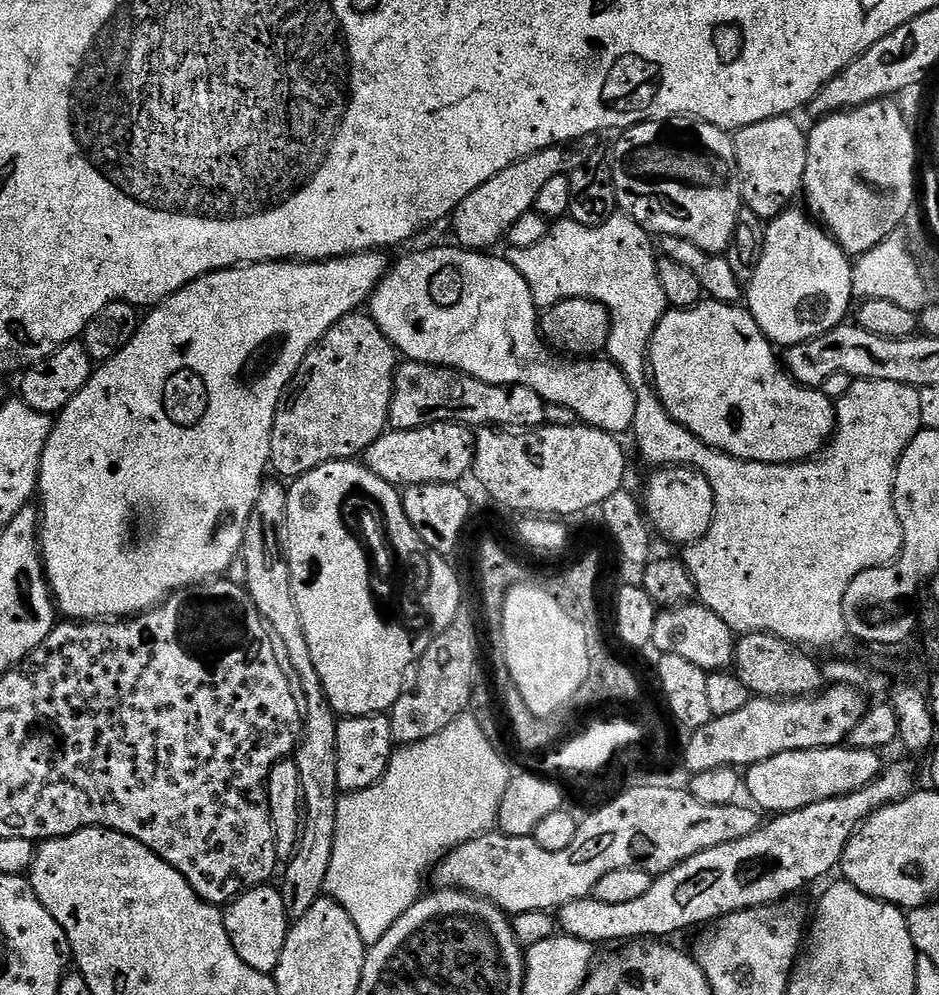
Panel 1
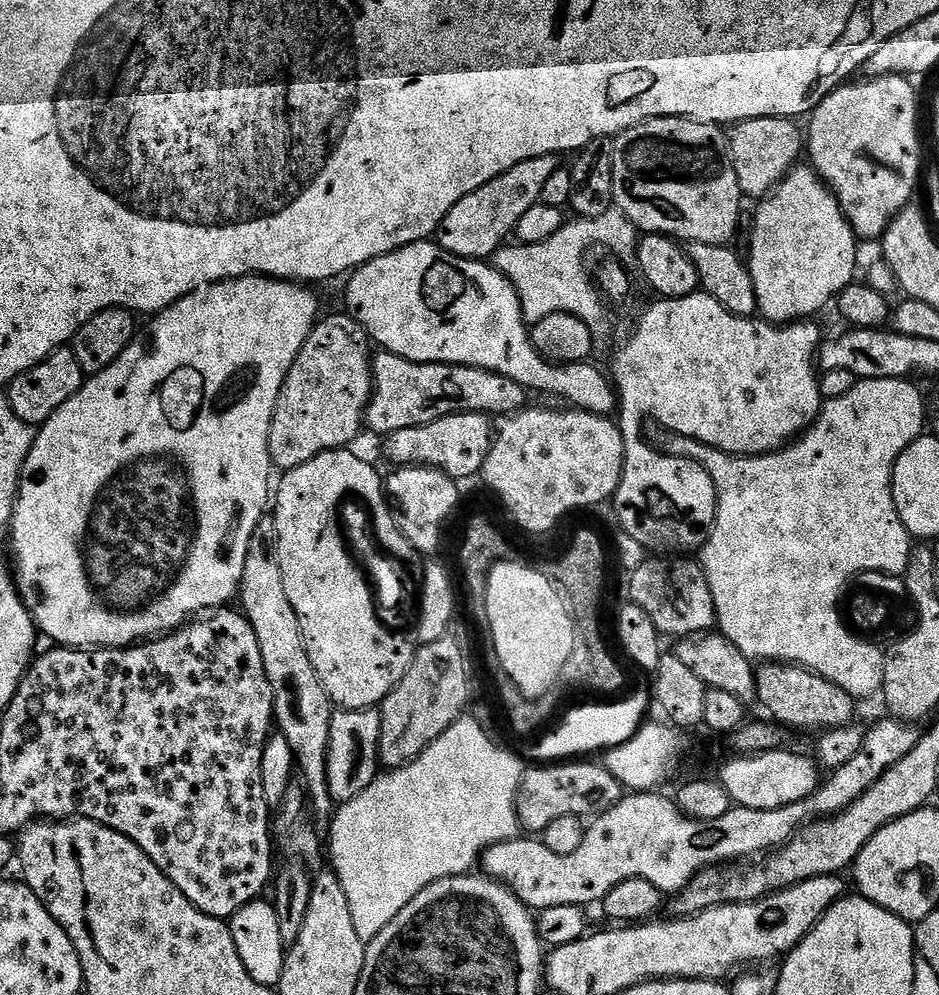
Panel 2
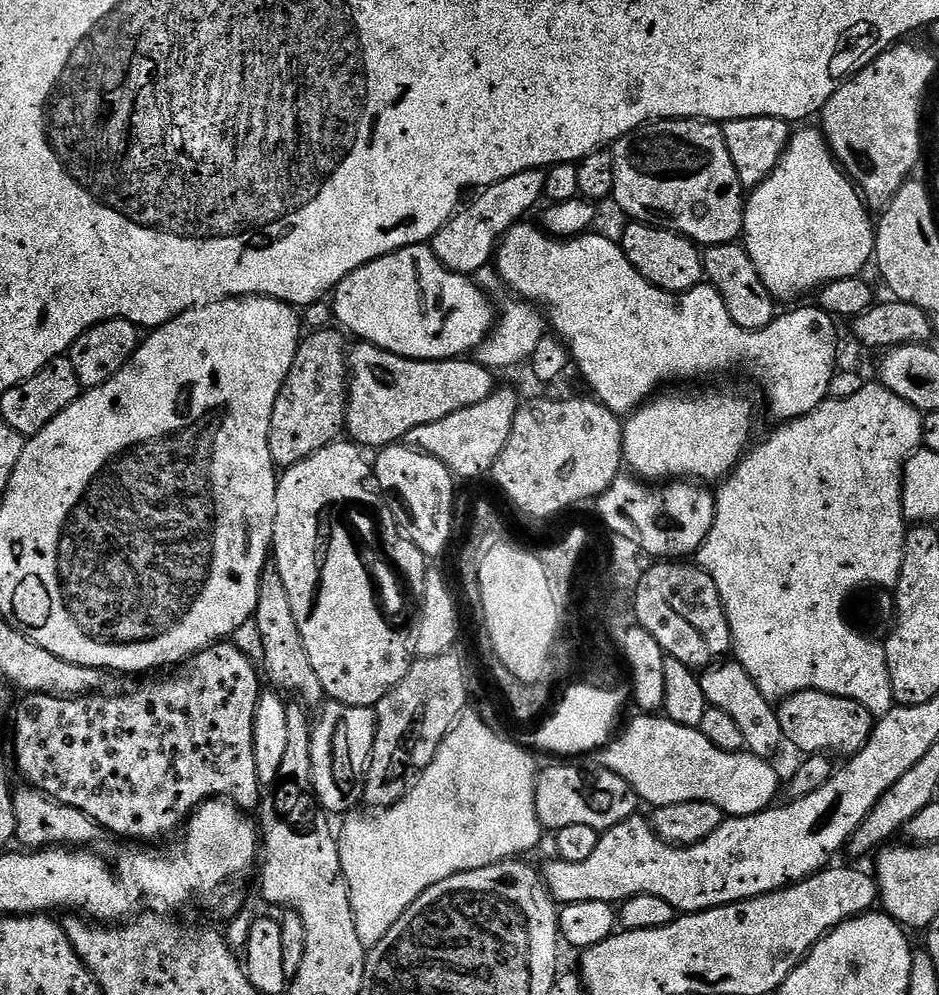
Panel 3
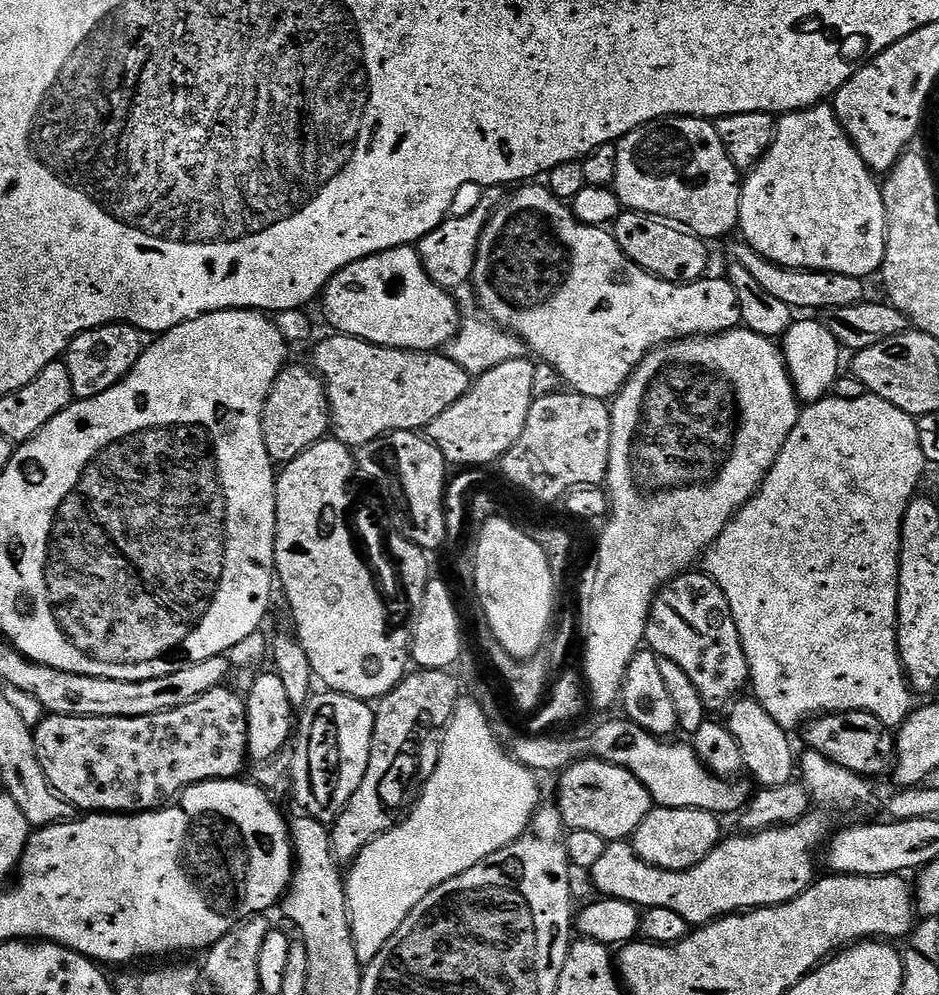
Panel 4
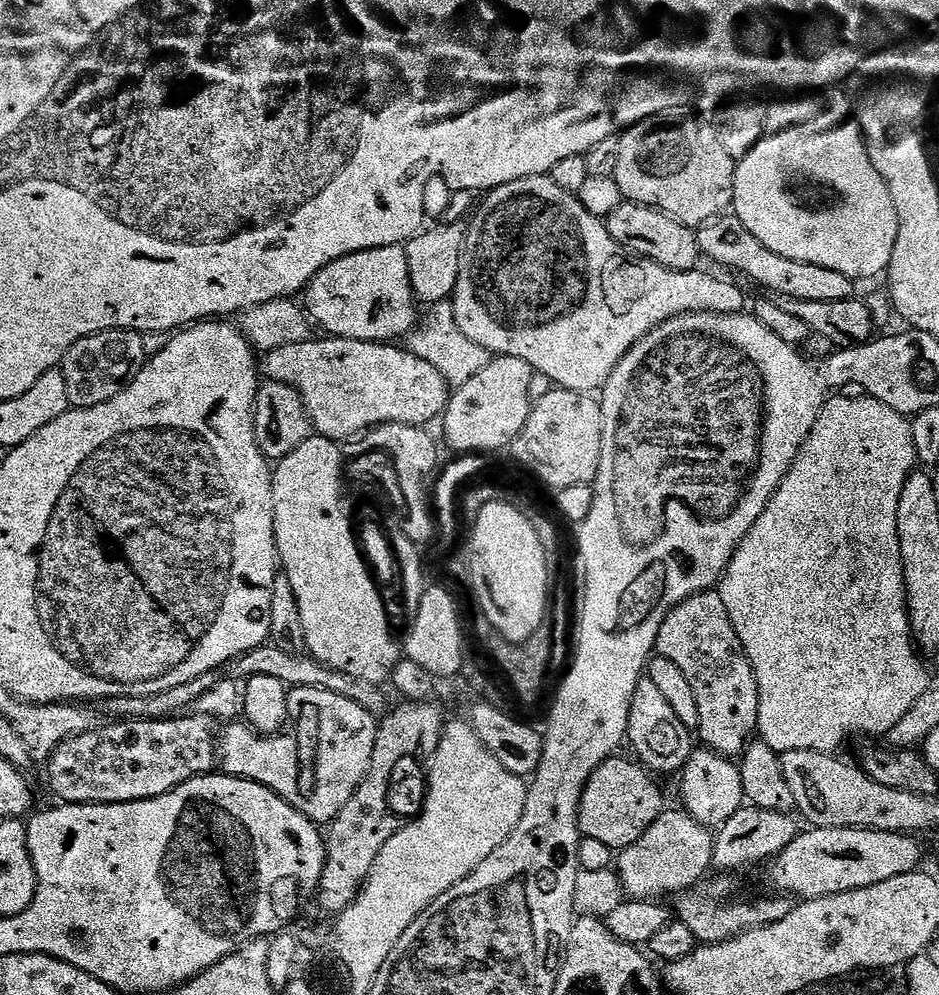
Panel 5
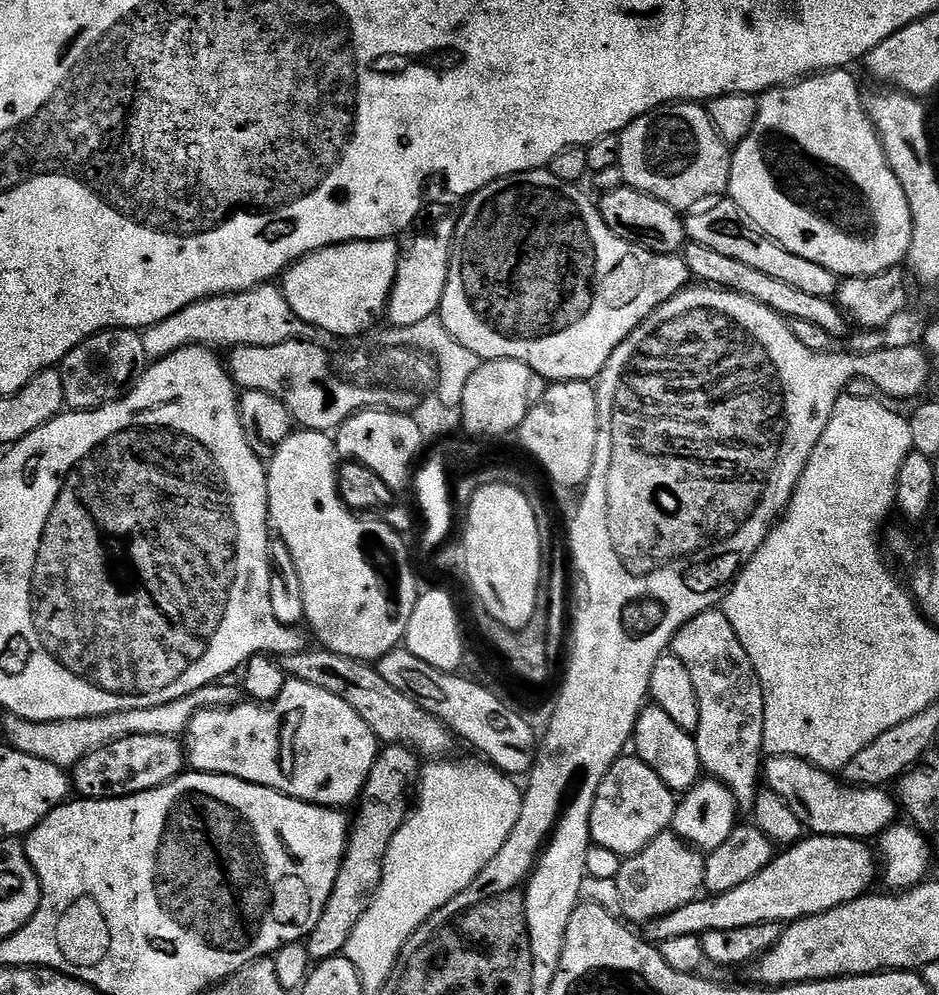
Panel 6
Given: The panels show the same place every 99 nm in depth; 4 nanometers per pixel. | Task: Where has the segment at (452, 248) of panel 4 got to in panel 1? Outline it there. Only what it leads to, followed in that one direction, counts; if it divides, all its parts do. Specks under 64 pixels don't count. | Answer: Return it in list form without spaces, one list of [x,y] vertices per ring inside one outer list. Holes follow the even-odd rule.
[[[573,142],[567,146],[555,144],[546,150],[538,150],[518,162],[514,166],[506,166],[502,174],[494,174],[490,182],[482,182],[474,194],[466,194],[462,202],[450,217],[452,232],[456,235],[455,243],[465,250],[492,250],[499,240],[503,241],[518,218],[529,215],[534,209],[534,198],[550,178],[568,176],[583,166],[586,153],[585,145]]]

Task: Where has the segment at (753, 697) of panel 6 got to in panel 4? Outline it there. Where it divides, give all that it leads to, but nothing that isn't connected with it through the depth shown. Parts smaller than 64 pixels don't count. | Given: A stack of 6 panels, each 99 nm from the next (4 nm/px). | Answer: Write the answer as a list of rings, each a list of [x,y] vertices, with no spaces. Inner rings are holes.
[[[703,570],[683,572],[660,589],[648,615],[644,638],[651,651],[674,662],[674,666],[680,667],[690,682],[698,686],[698,694],[702,694],[702,702],[709,713],[723,713],[749,683],[746,654],[742,650],[742,638],[738,638],[738,626],[734,626],[734,614],[730,614],[730,602],[726,602],[726,594],[722,594],[718,582],[714,582]]]

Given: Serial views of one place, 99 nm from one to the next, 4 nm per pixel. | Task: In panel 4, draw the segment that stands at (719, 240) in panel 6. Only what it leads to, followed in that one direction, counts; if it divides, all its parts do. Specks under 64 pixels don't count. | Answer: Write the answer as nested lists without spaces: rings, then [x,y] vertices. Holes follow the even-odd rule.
[[[746,242],[739,243],[733,246],[731,259],[735,263],[746,266],[751,276],[762,285],[762,290],[767,290],[773,298],[786,302],[786,306],[790,309],[820,308],[819,310],[827,310],[854,306],[865,299],[865,281],[861,277],[833,272],[809,272],[802,268],[781,268],[779,264],[774,264],[762,254],[755,252]]]

